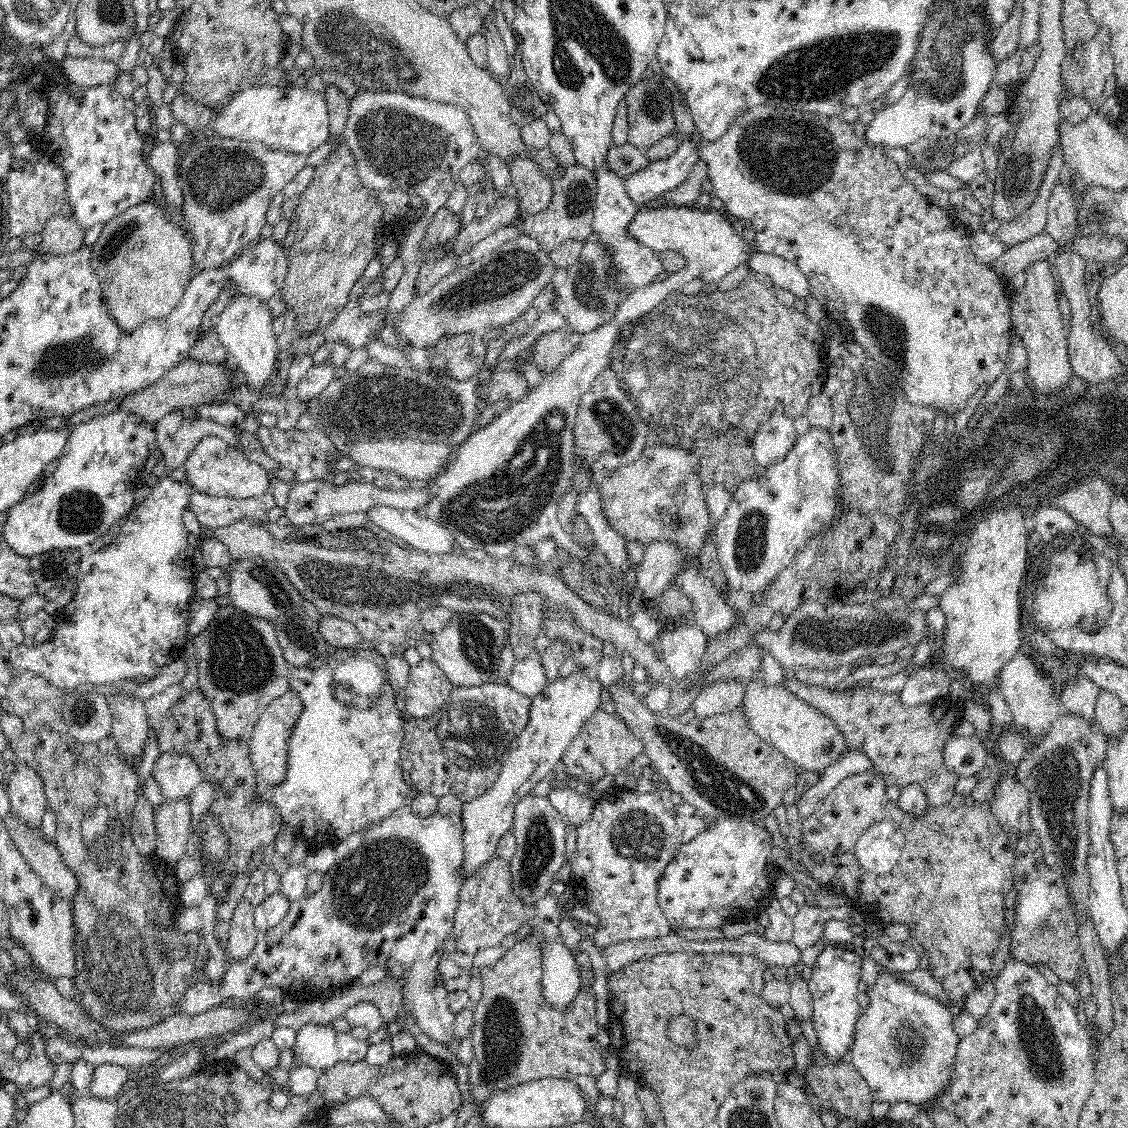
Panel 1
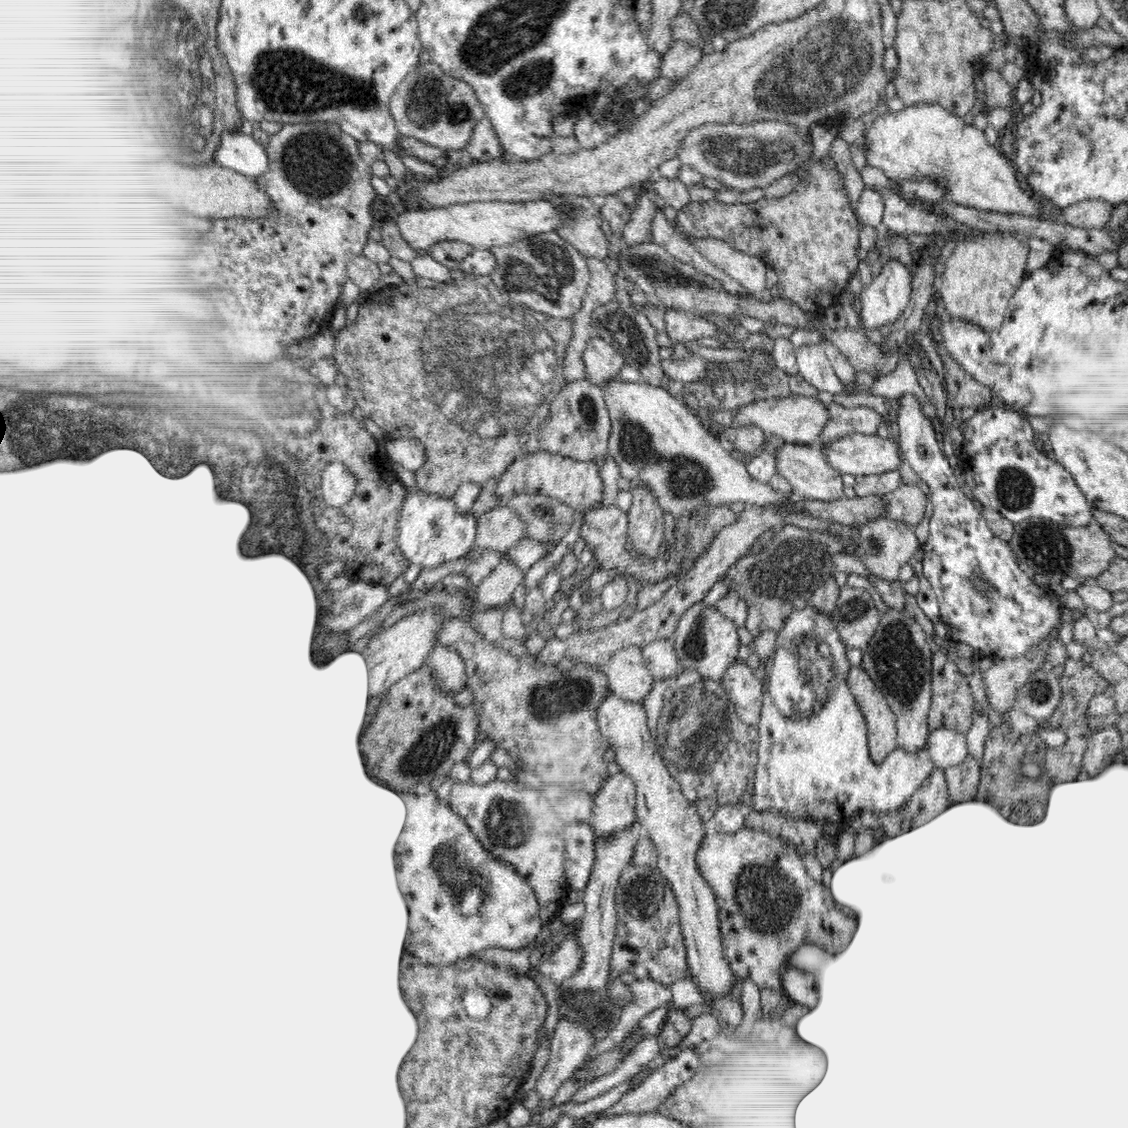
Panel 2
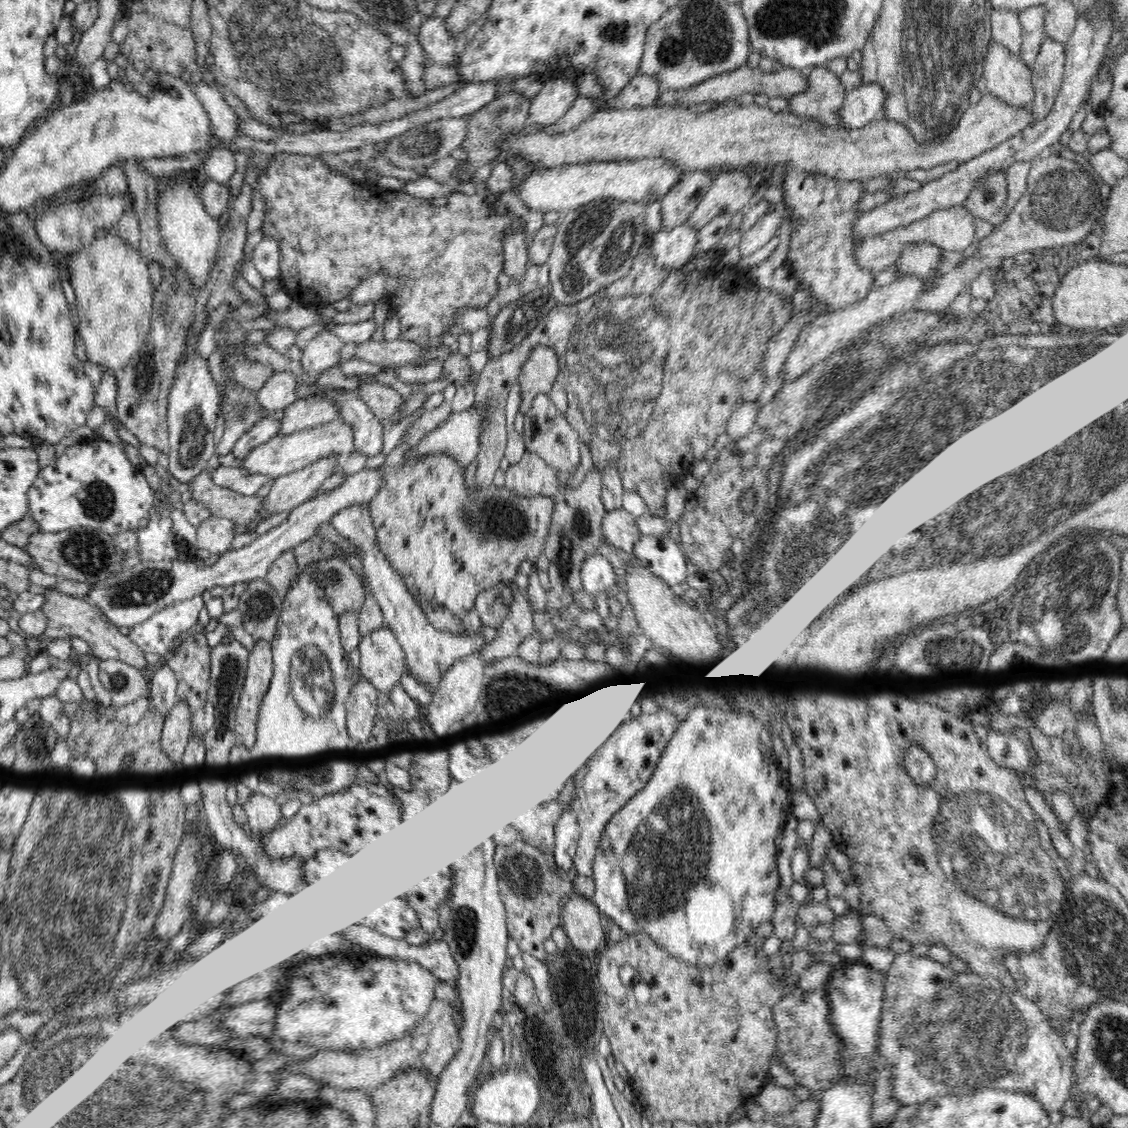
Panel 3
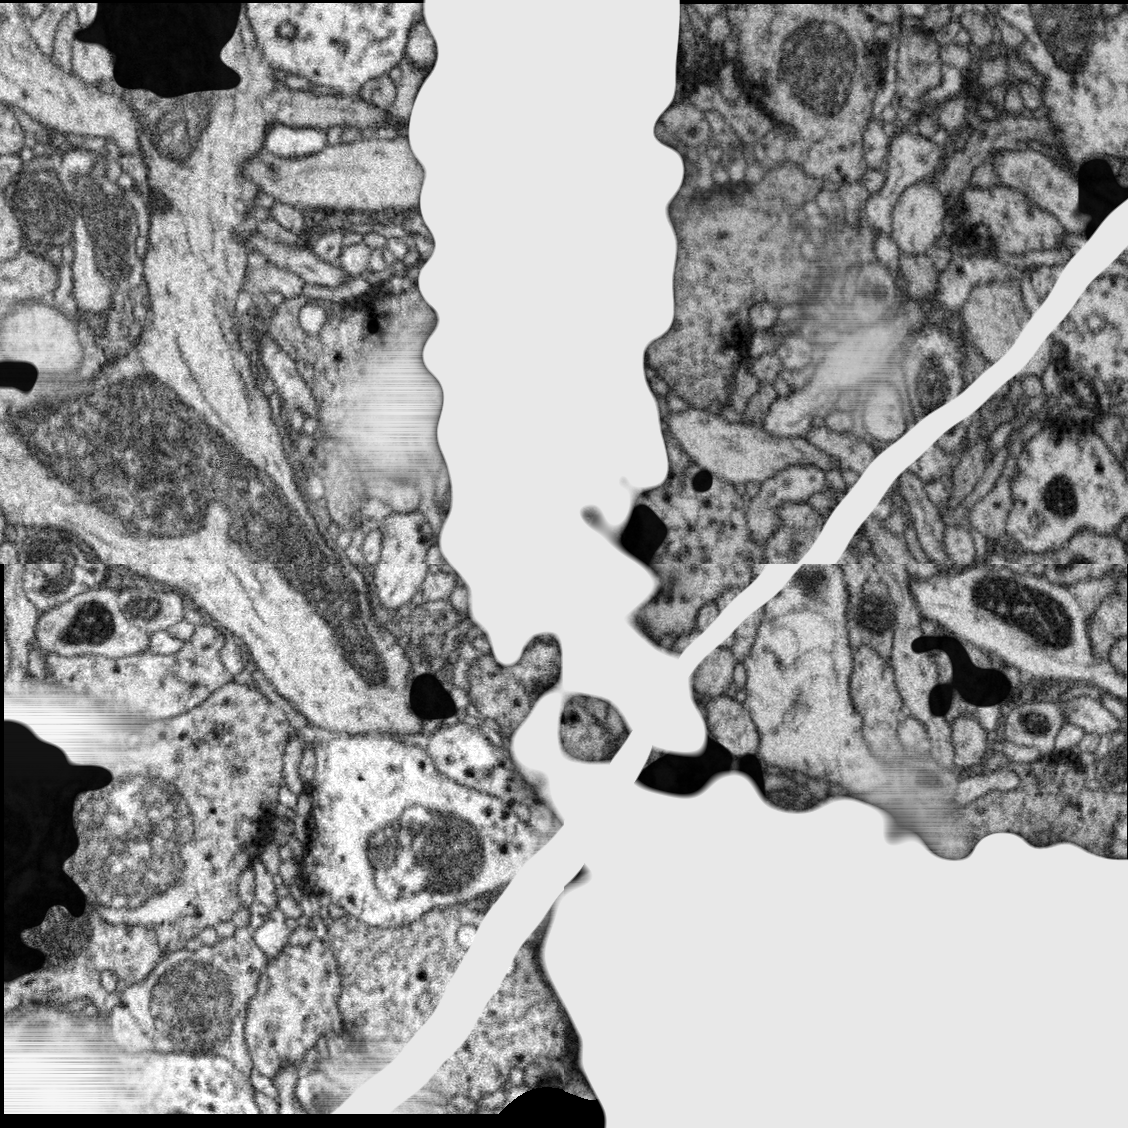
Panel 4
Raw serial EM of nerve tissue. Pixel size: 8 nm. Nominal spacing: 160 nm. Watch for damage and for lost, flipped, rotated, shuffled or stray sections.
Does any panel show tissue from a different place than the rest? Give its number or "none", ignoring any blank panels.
none

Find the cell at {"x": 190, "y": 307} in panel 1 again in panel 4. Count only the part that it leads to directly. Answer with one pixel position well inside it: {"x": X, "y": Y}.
{"x": 1119, "y": 332}

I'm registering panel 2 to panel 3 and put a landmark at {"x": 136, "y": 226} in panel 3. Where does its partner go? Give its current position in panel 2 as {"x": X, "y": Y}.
{"x": 950, "y": 249}

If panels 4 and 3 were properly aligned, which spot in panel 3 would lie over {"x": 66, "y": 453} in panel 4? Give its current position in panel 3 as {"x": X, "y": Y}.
{"x": 1096, "y": 454}

